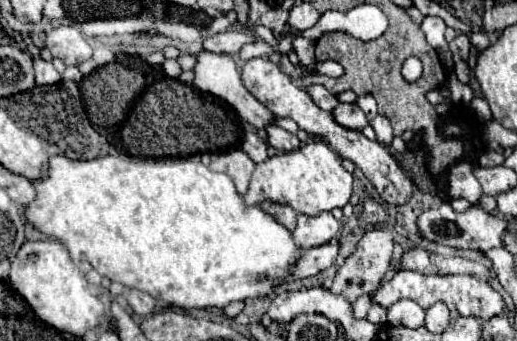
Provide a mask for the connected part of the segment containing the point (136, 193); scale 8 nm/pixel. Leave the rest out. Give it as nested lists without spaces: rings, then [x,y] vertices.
[[[205,152],[203,155],[194,154],[193,156],[175,158],[133,158],[133,156],[121,154],[121,156],[101,156],[91,162],[77,162],[77,160],[69,160],[65,156],[53,156],[51,166],[49,166],[49,178],[43,182],[33,182],[33,186],[37,190],[37,198],[35,198],[35,202],[31,202],[25,208],[25,216],[37,230],[61,240],[69,248],[71,256],[87,258],[91,262],[91,266],[101,276],[107,276],[109,280],[121,282],[129,288],[143,290],[143,292],[151,294],[153,298],[161,298],[169,306],[185,310],[185,312],[207,310],[207,308],[225,308],[227,304],[231,304],[235,300],[271,296],[283,284],[283,280],[287,280],[291,276],[291,270],[297,264],[299,256],[303,254],[303,248],[299,248],[299,244],[295,244],[293,232],[289,228],[285,228],[283,224],[279,224],[279,220],[275,220],[275,216],[263,212],[259,206],[245,204],[241,194],[235,190],[231,176],[211,170],[213,156],[217,156],[217,154],[221,153]]]

